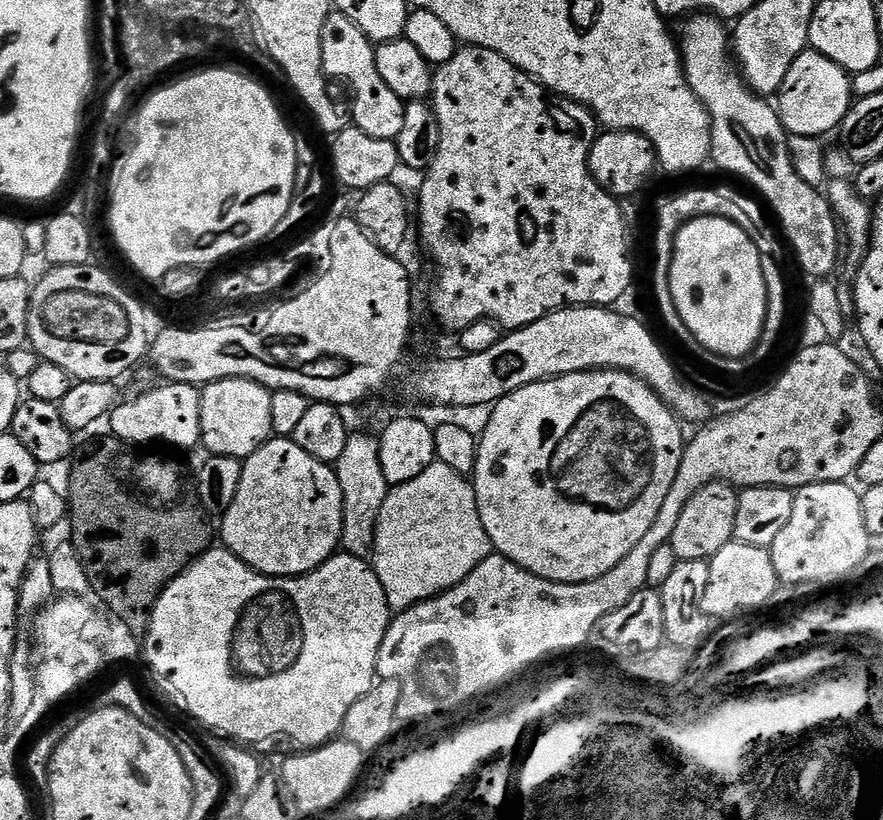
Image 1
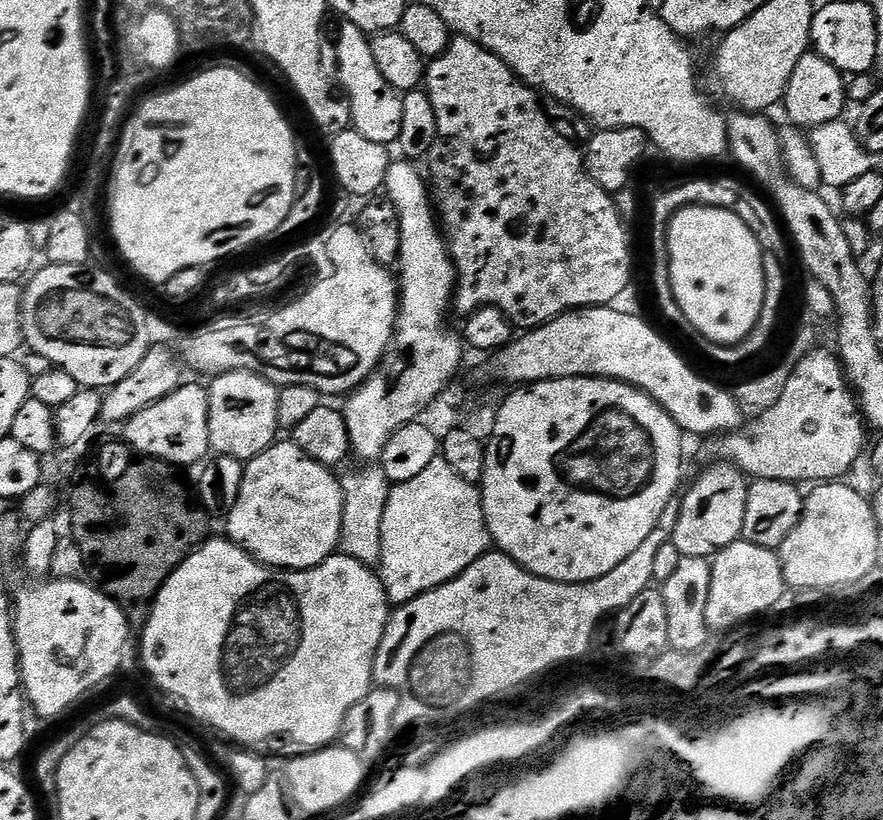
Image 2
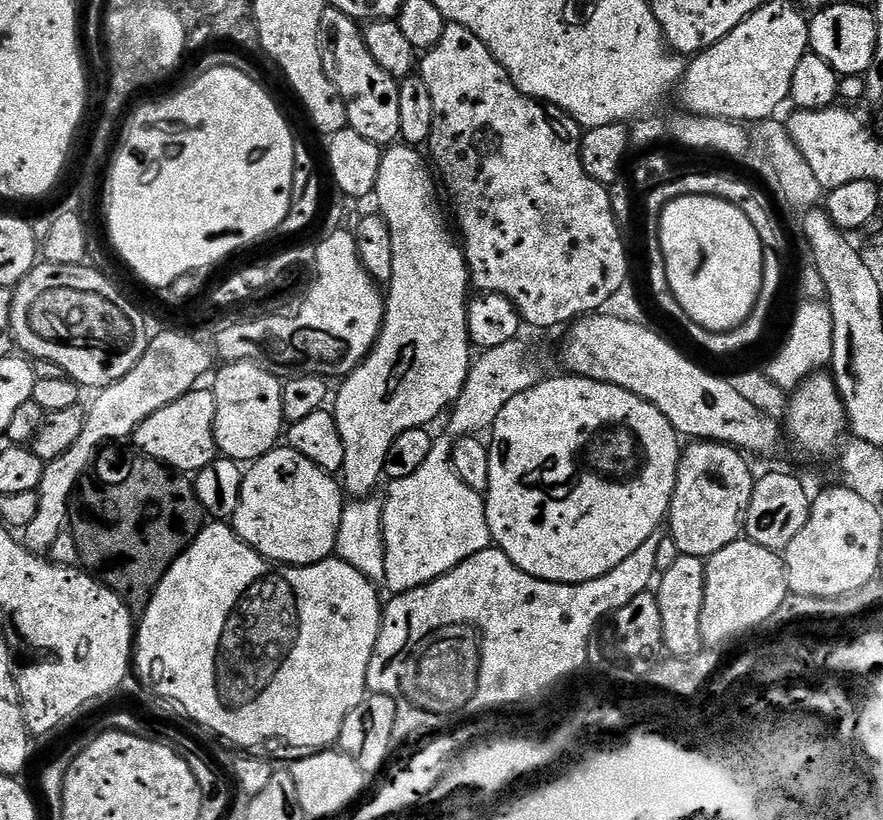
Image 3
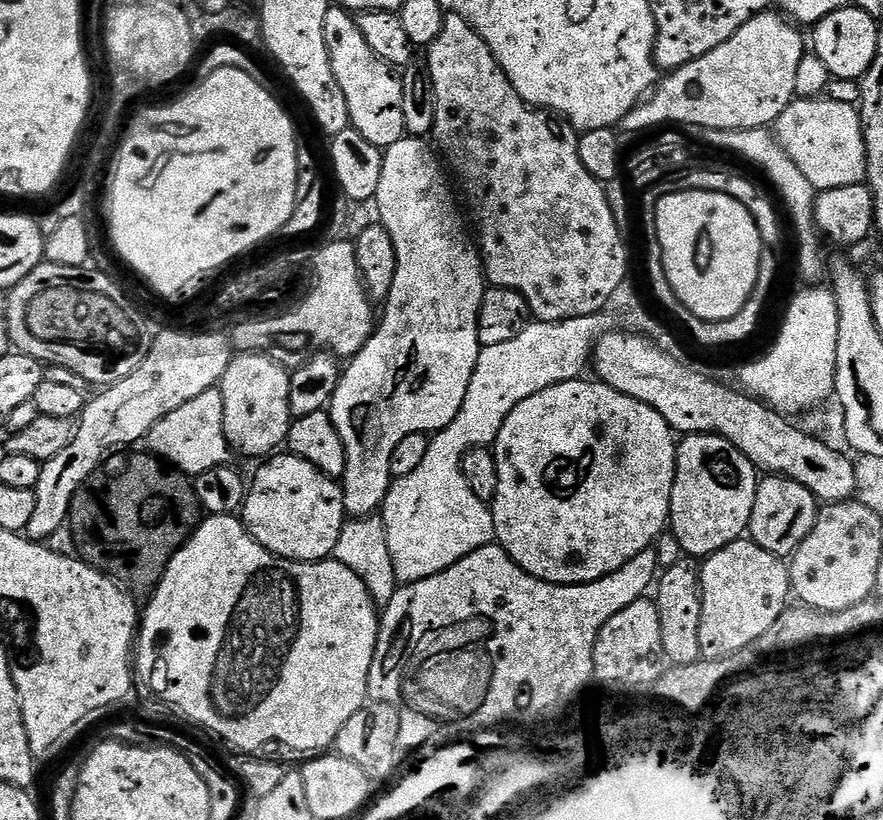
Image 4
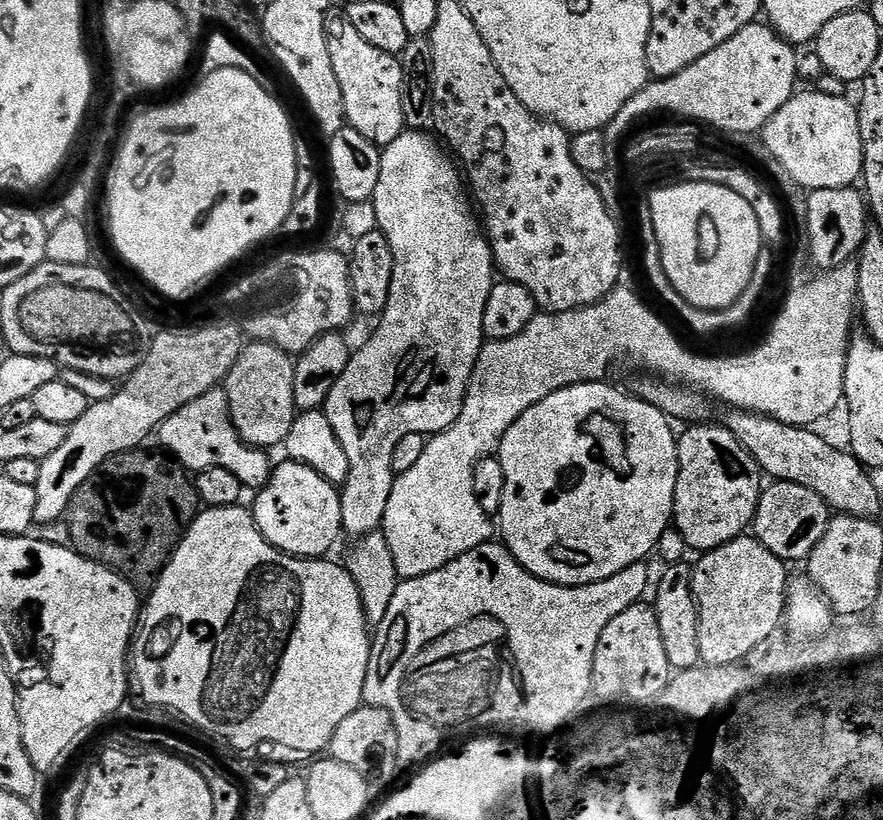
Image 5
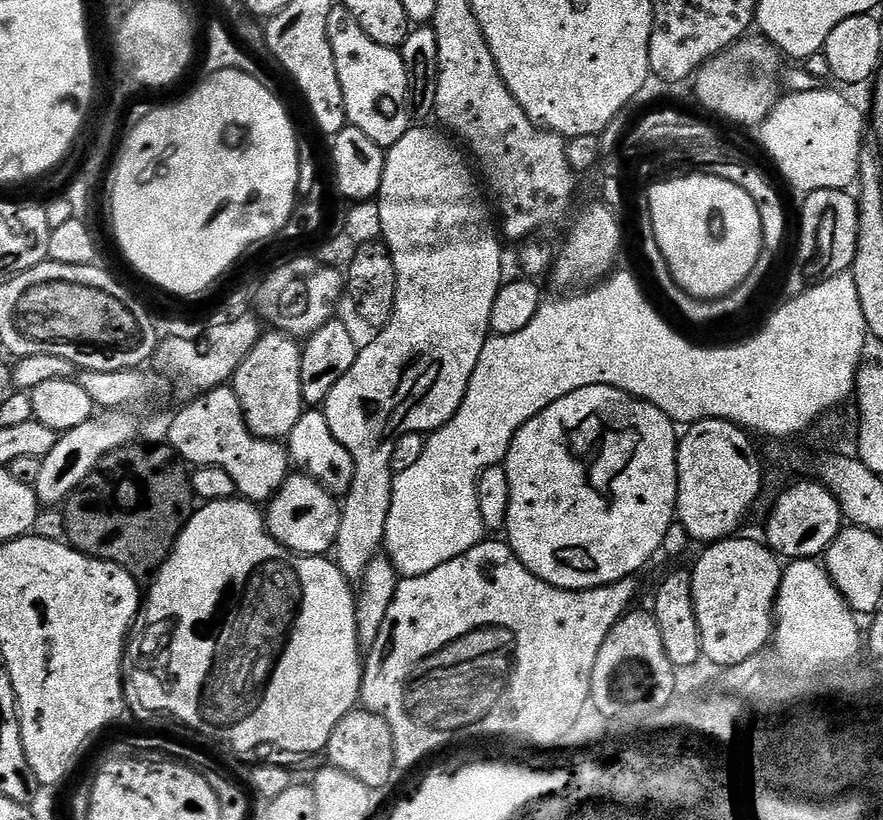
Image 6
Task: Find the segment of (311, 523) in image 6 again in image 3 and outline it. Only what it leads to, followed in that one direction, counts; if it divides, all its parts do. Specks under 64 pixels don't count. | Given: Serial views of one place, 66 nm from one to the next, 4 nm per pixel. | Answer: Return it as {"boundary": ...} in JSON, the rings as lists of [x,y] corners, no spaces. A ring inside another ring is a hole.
{"boundary":[[[277,446],[262,458],[251,461],[244,472],[242,498],[230,521],[234,531],[258,554],[278,564],[317,564],[335,553],[338,526],[346,503],[341,481],[331,472],[324,472],[310,458],[302,458],[294,449]]]}

